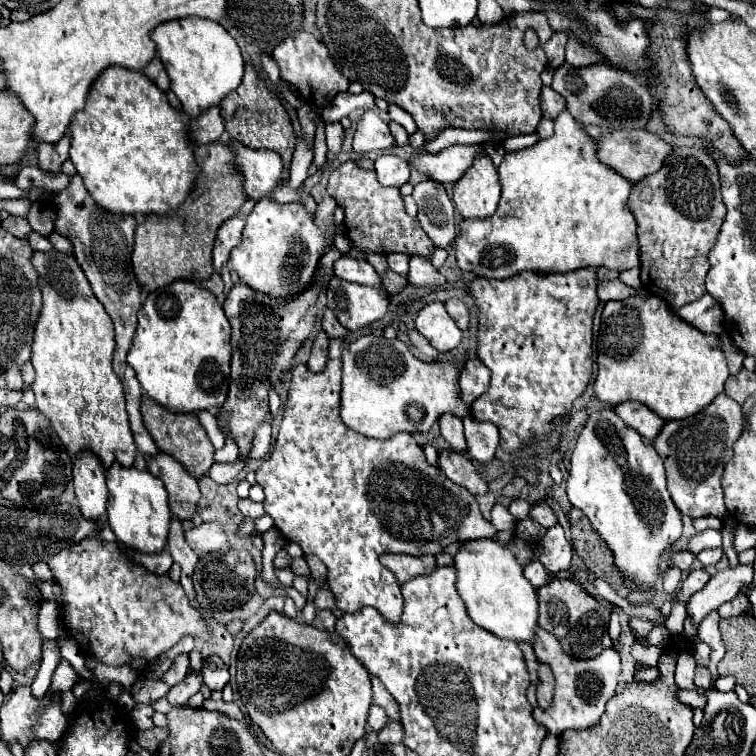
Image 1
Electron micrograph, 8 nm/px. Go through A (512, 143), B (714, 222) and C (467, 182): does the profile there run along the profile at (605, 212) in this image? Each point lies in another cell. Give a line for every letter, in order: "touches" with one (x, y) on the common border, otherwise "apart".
A: touches (523, 147)
B: touches (636, 224)
C: touches (498, 200)

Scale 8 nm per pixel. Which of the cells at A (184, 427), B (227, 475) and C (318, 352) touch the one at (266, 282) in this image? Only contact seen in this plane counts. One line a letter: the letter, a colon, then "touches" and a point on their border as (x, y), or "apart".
A: apart
B: touches (273, 297)
C: apart

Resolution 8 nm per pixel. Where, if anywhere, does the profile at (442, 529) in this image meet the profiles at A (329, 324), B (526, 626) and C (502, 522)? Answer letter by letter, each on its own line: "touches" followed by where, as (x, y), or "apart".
A: touches (338, 337)
B: touches (477, 538)
C: touches (493, 525)

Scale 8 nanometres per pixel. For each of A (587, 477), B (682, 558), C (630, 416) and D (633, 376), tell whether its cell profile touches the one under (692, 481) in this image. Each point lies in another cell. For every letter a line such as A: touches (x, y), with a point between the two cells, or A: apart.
A: touches (665, 478)
B: apart
C: touches (659, 432)
D: touches (695, 413)

